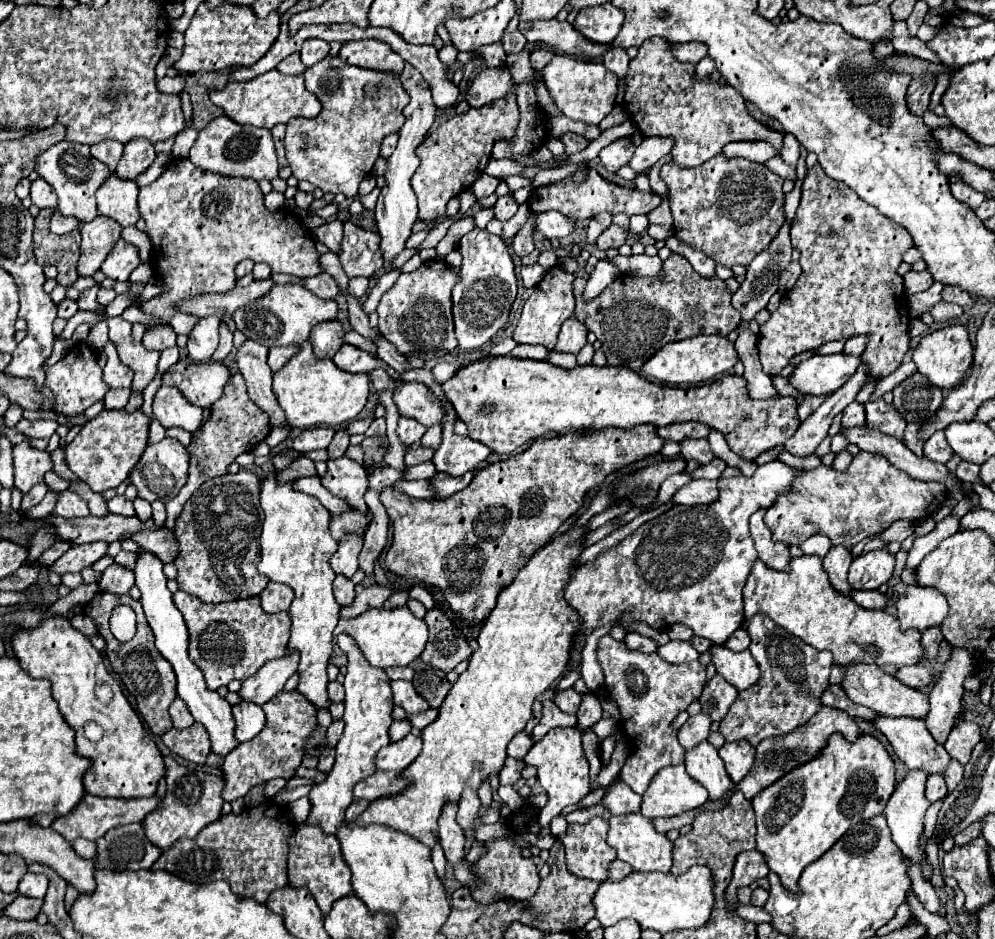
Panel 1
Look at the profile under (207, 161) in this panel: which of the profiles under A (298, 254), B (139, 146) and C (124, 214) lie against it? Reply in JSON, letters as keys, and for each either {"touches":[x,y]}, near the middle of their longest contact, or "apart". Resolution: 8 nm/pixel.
{"A":{"touches":[220,173]},"B":"apart","C":"apart"}

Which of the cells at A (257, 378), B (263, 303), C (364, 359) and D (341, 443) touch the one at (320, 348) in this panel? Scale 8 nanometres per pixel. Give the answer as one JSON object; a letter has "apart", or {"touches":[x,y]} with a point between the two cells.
{"A":"apart","B":{"touches":[319,323]},"C":{"touches":[337,350]},"D":"apart"}

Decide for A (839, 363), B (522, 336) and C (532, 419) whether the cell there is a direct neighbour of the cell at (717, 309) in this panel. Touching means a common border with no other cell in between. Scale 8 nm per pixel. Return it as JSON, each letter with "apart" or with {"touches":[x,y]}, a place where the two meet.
{"A":"apart","B":{"touches":[573,296]},"C":{"touches":[625,367]}}

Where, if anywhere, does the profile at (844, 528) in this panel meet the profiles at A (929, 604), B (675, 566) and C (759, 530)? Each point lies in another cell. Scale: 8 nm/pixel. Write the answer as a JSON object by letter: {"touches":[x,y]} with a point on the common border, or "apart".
{"A":"apart","B":{"touches":[783,492]},"C":{"touches":[771,532]}}

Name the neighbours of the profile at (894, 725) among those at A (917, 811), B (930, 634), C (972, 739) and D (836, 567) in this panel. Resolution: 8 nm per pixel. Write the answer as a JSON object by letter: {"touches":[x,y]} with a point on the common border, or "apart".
{"A":{"touches":[921,768]},"B":"apart","C":{"touches":[947,751]},"D":"apart"}

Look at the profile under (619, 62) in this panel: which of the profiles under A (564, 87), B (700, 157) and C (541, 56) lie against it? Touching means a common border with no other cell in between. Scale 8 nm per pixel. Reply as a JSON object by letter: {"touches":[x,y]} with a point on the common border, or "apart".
{"A":{"touches":[610,71]},"B":{"touches":[627,68]},"C":"apart"}

